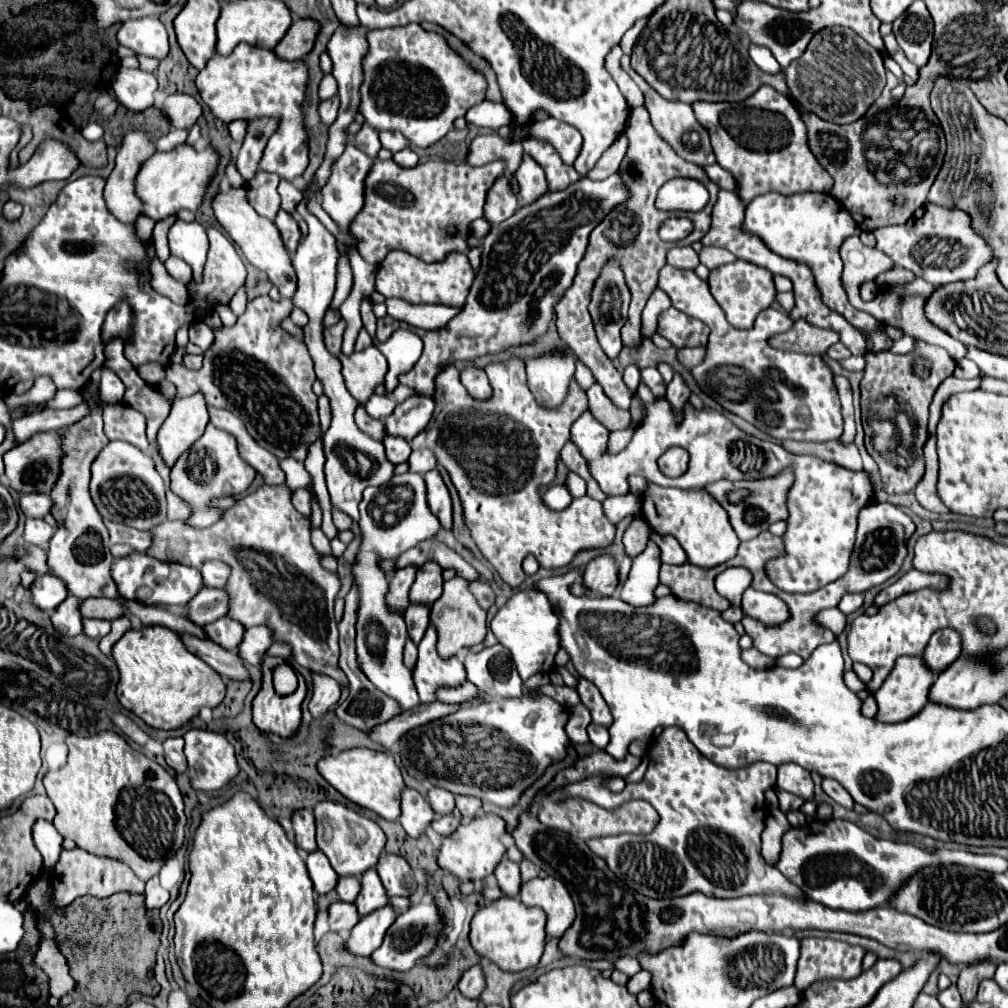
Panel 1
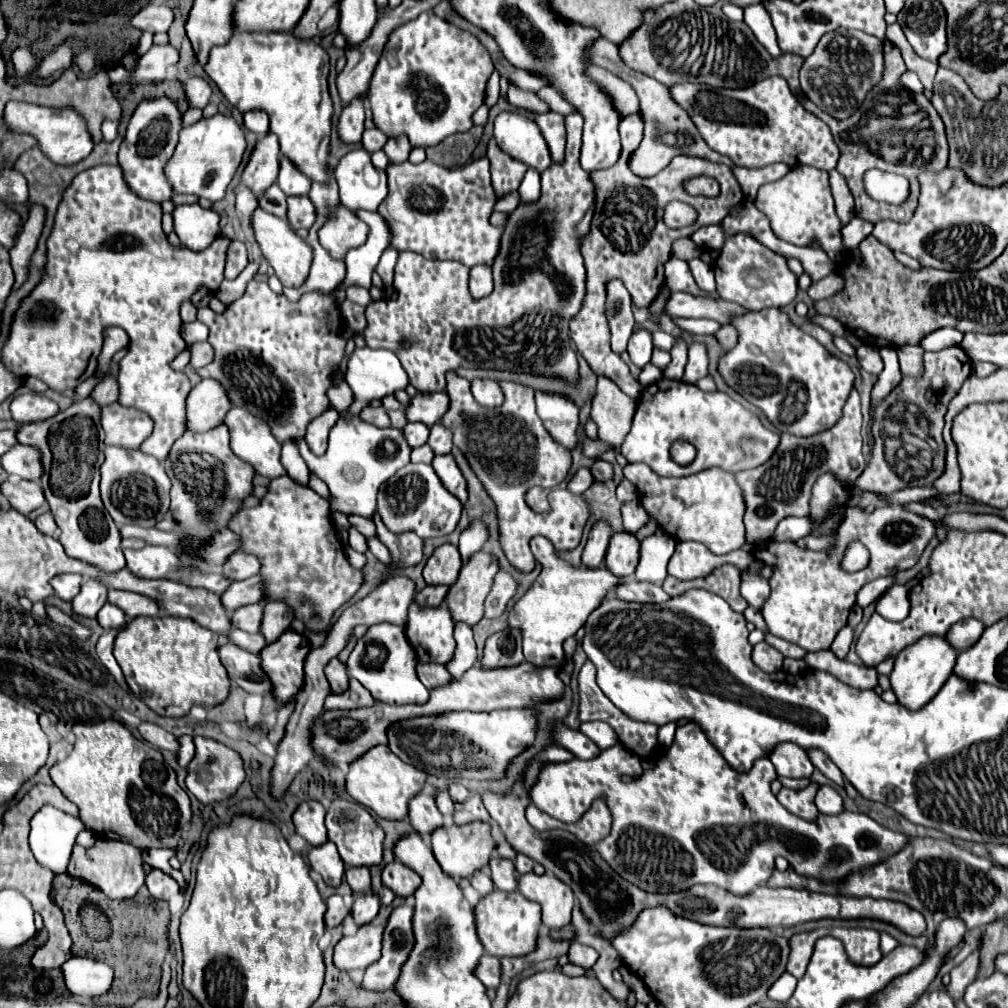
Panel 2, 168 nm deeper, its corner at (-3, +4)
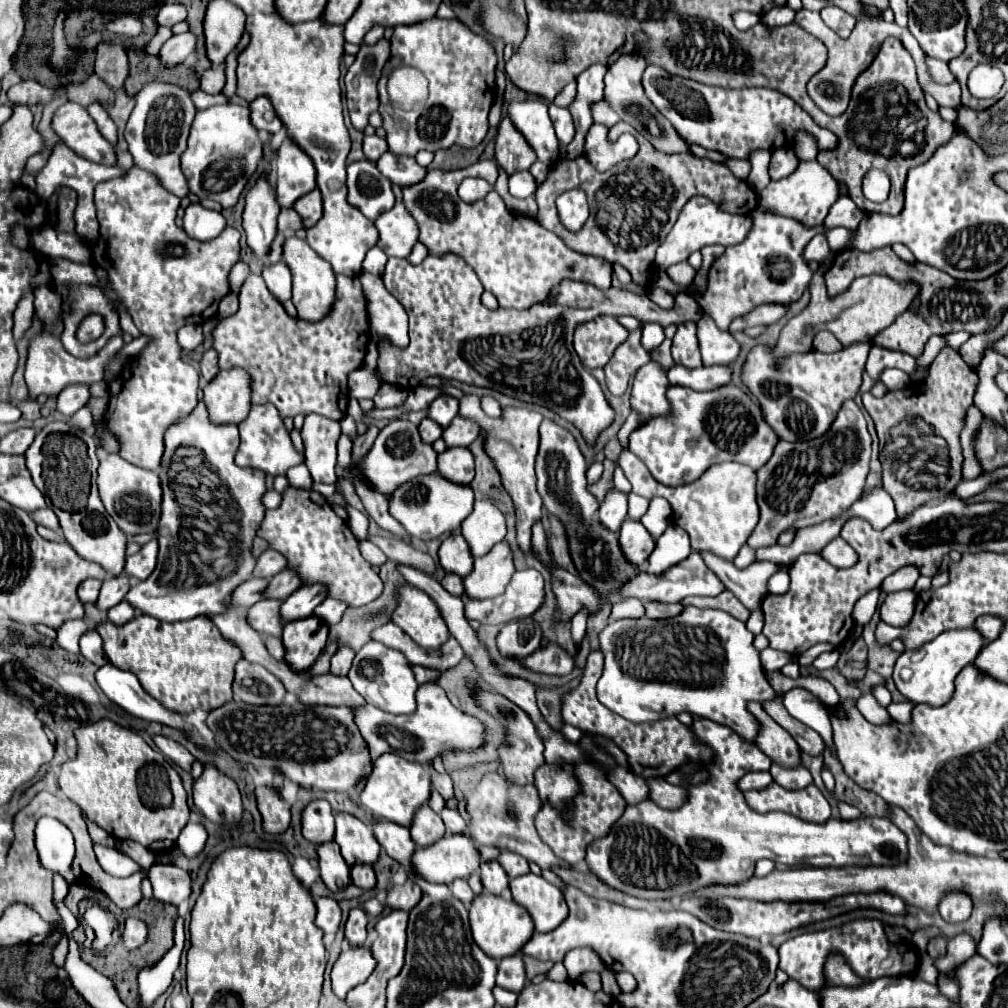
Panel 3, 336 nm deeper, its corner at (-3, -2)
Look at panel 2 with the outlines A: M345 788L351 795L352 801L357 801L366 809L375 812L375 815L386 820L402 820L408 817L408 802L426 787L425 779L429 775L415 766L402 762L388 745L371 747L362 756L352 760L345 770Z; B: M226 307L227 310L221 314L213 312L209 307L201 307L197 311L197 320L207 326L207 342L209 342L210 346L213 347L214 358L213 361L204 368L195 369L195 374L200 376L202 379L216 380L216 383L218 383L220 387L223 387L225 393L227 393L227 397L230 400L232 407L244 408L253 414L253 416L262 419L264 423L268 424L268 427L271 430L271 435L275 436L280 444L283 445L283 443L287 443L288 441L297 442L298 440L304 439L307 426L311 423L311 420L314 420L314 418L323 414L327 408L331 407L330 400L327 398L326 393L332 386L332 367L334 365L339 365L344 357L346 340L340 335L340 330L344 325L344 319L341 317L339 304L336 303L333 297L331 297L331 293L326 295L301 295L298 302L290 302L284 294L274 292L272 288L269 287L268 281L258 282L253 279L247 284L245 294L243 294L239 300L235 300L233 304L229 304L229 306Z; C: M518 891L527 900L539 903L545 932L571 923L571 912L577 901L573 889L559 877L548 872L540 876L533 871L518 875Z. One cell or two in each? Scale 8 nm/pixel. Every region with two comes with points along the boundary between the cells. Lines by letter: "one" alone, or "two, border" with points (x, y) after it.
A: one
B: one
C: one

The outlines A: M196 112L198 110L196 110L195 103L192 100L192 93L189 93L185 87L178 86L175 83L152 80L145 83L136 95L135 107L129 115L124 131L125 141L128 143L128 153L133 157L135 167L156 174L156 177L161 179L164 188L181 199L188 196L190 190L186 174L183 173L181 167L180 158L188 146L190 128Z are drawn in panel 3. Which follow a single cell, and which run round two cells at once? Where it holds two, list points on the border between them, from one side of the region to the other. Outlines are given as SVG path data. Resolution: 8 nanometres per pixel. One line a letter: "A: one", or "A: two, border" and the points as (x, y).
A: one

